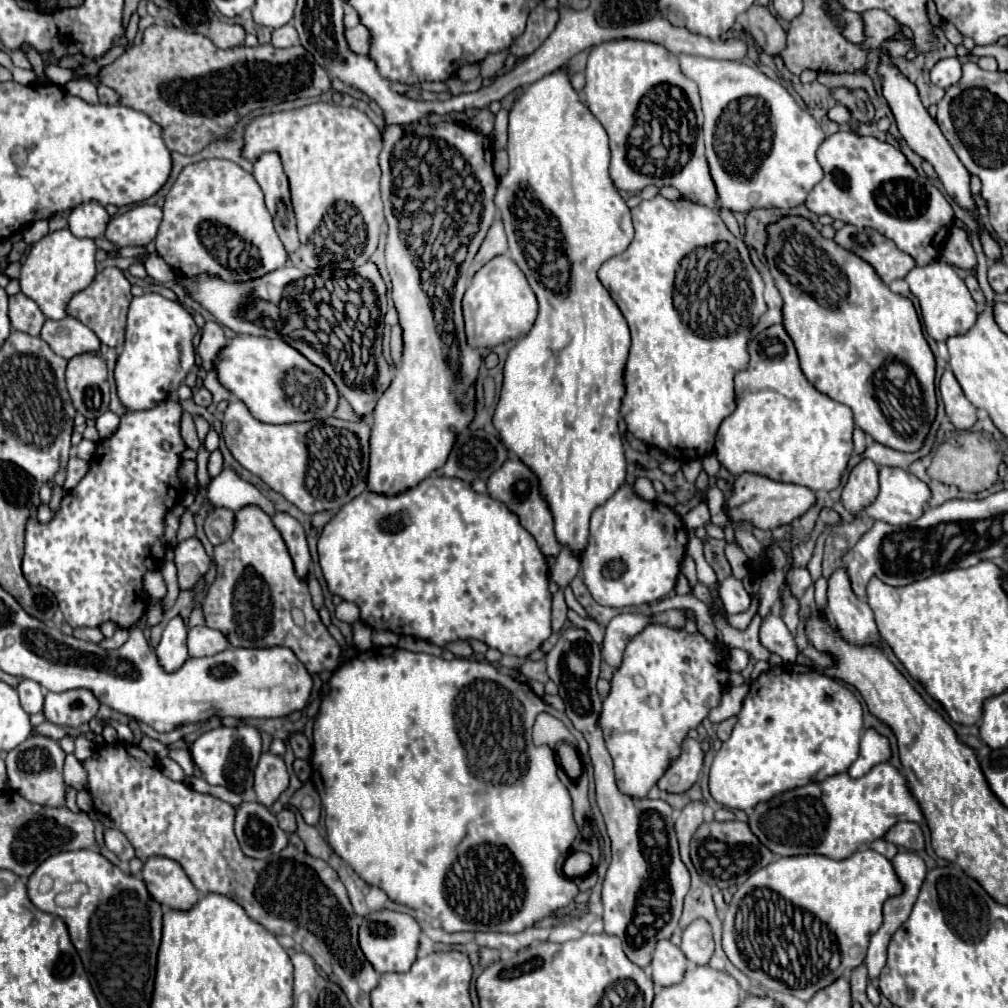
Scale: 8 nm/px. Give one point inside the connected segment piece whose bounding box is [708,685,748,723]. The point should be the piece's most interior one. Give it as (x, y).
(731, 703)

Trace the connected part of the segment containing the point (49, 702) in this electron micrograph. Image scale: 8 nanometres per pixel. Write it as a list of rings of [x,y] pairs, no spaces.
[[[70,689],[64,693],[46,693],[44,715],[54,725],[78,727],[88,723],[100,709],[100,701],[88,689]]]

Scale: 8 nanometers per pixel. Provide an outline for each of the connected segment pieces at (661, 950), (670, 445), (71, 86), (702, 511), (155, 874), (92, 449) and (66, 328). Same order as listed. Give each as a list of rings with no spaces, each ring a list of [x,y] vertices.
[[[662,939],[656,943],[656,949],[652,953],[650,961],[650,975],[654,979],[656,987],[676,985],[682,981],[682,975],[686,971],[686,957],[670,939]]]
[[[656,195],[632,209],[632,221],[636,235],[630,247],[622,255],[608,259],[598,271],[602,285],[610,291],[632,333],[632,347],[624,367],[626,393],[620,413],[628,431],[646,445],[658,447],[678,459],[700,459],[714,451],[716,431],[736,407],[732,379],[736,371],[746,369],[748,335],[766,313],[766,301],[762,297],[764,283],[748,259],[747,246],[726,229],[718,213],[708,207],[686,199],[668,201]]]
[[[70,81],[70,83],[68,83],[68,93],[74,95],[74,97],[84,99],[86,103],[92,103],[92,105],[98,103],[96,85],[90,83],[90,81]]]
[[[706,501],[701,502],[694,507],[683,518],[683,522],[687,529],[695,529],[704,526],[706,522],[710,521],[710,511]]]
[[[150,857],[144,863],[142,877],[156,901],[172,909],[190,909],[198,901],[198,889],[184,869],[168,857]]]
[[[82,439],[82,441],[78,443],[78,447],[74,449],[74,453],[76,453],[80,459],[90,461],[92,455],[96,453],[96,443],[94,443],[94,441],[88,441],[88,439]]]
[[[64,317],[60,321],[48,319],[42,327],[40,337],[64,359],[72,359],[82,353],[96,353],[100,355],[100,341],[98,337],[80,321],[72,317]]]

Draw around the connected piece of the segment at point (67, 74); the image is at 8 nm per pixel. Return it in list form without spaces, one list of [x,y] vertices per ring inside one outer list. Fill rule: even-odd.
[[[49,64],[51,66],[46,66],[45,71],[50,82],[64,86],[66,82],[72,79],[72,71],[57,67],[55,65]]]

